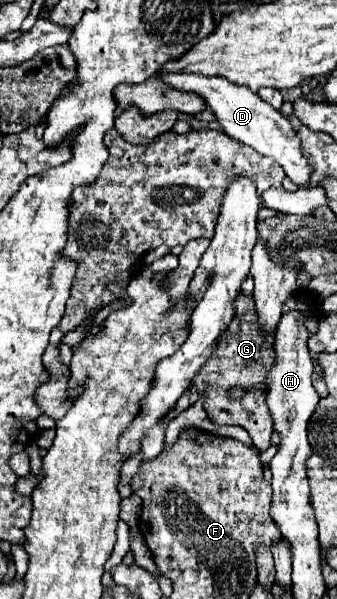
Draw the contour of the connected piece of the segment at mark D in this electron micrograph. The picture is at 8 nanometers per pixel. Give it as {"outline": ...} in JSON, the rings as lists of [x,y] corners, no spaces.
{"outline":[[[159,72],[157,74],[161,82],[169,84],[175,90],[193,92],[203,98],[205,106],[215,114],[219,126],[223,132],[245,146],[251,146],[259,154],[275,160],[279,166],[283,166],[285,174],[299,186],[309,186],[311,166],[301,154],[301,144],[297,138],[297,132],[289,124],[287,118],[275,108],[271,108],[267,102],[263,102],[255,92],[251,92],[247,86],[237,86],[221,76],[201,76],[201,74],[185,74],[185,72]]]}

